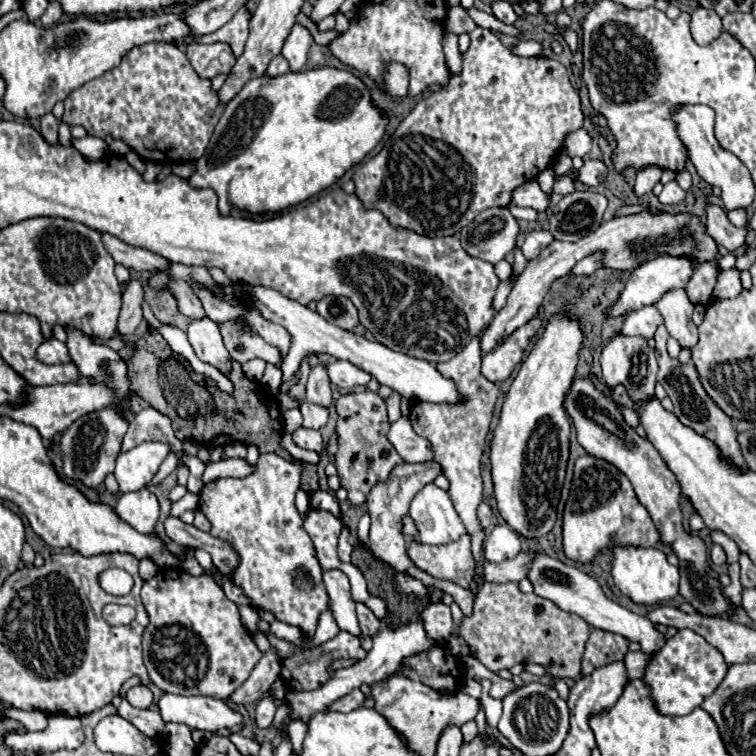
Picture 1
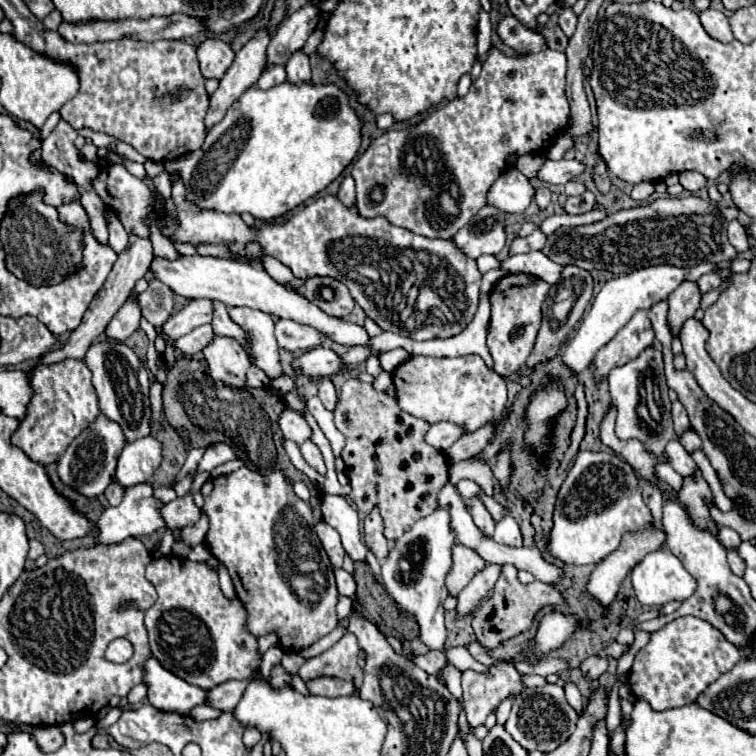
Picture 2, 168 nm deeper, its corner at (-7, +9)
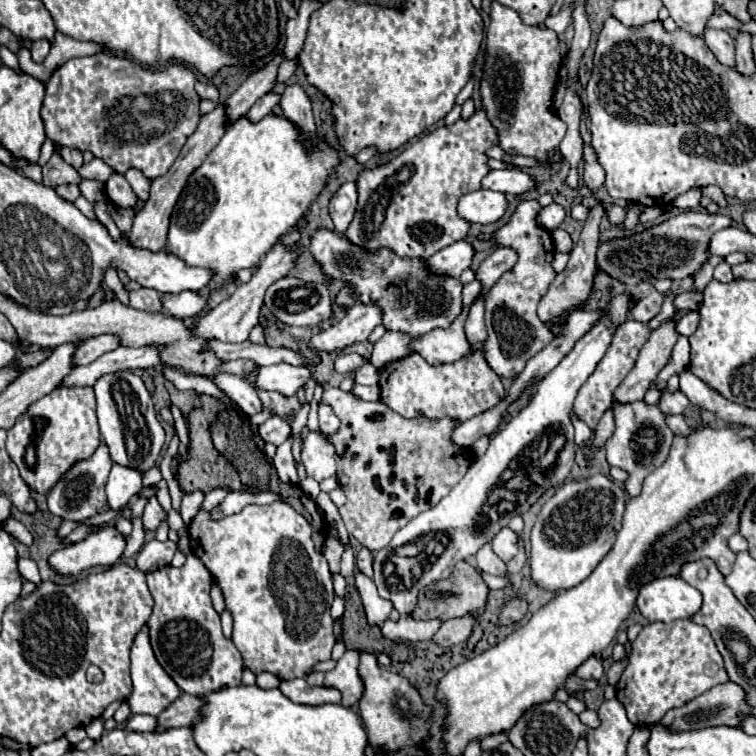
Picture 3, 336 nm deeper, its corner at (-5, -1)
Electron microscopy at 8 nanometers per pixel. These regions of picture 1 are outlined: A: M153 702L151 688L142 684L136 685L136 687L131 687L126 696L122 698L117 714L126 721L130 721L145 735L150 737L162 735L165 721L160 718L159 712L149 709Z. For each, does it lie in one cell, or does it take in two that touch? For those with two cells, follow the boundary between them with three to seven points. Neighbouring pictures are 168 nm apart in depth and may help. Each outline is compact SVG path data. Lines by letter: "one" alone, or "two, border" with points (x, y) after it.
A: two, border (124, 698), (133, 706), (148, 709)

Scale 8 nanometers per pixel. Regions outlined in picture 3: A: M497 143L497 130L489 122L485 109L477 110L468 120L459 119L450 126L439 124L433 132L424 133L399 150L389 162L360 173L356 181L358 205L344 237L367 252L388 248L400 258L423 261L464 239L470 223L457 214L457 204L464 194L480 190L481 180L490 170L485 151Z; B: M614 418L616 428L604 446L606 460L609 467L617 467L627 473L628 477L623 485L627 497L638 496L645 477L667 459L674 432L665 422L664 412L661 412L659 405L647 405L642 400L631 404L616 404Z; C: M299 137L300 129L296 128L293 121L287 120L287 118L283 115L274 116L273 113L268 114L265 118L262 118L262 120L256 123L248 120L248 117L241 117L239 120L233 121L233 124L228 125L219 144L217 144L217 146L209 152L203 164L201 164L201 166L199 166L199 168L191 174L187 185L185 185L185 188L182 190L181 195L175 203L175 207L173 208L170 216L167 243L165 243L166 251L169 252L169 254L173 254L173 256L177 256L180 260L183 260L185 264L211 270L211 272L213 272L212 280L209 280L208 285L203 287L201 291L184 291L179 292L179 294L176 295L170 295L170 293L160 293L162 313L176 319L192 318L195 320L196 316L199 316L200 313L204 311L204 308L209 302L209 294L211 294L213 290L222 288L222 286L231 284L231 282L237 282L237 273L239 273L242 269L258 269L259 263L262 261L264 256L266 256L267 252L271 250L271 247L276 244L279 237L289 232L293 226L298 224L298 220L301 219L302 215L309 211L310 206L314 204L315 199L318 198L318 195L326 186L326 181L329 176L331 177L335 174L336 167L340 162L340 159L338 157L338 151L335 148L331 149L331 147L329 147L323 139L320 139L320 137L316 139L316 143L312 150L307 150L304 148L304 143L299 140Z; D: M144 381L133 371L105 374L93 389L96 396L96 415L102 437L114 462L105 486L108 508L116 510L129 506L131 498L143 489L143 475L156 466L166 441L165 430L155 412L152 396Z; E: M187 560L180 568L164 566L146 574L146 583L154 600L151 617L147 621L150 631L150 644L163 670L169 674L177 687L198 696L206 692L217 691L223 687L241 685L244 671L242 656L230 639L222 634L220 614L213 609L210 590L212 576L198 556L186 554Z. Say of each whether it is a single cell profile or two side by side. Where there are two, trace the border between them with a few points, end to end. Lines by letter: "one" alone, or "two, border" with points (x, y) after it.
A: one
B: one
C: one
D: two, border (114, 464), (118, 463), (133, 467), (142, 475)
E: one

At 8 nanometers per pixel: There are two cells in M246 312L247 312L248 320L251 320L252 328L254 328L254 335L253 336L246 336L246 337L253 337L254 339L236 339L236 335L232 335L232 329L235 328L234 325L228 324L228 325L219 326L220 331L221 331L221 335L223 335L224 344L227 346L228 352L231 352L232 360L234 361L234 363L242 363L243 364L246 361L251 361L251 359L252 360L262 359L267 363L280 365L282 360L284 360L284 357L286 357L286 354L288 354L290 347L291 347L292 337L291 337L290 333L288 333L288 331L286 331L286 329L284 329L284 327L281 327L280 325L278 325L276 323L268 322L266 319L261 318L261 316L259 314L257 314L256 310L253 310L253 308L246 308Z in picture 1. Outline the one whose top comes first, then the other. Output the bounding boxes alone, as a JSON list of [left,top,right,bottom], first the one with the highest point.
[[246,308,291,360],[219,325,282,365]]

